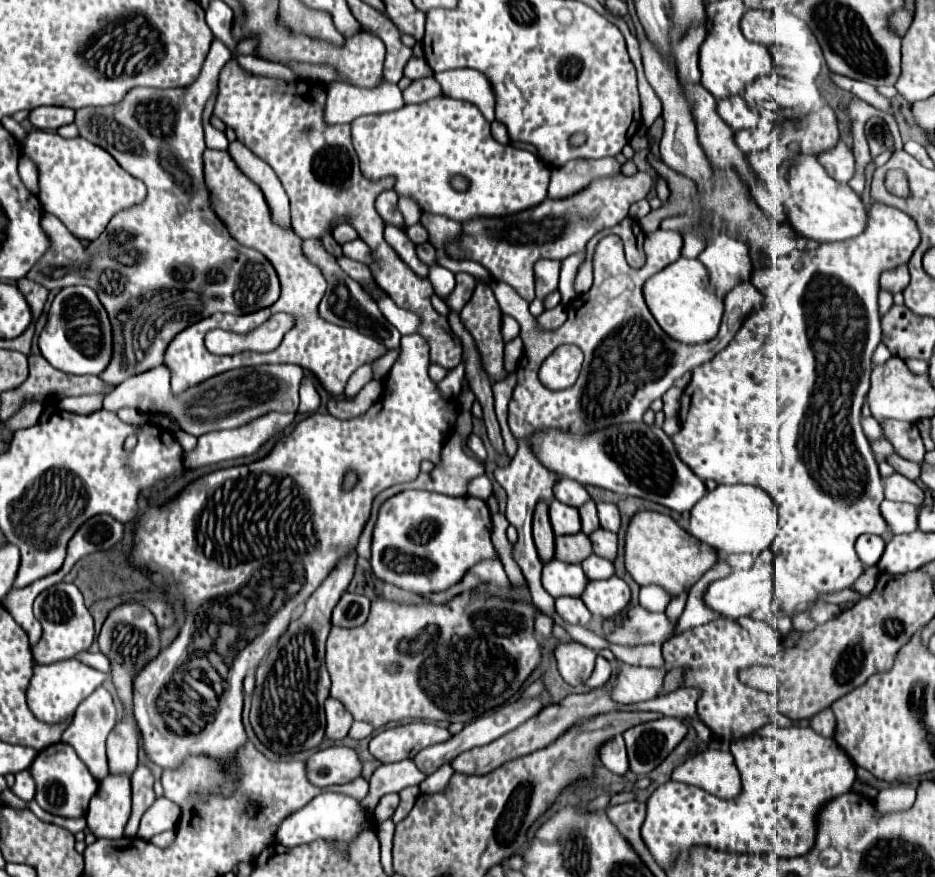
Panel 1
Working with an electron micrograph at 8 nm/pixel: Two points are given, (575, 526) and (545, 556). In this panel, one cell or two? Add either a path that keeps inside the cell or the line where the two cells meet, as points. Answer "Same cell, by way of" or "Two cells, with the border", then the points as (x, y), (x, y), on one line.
Two cells, with the border (549, 504), (550, 522), (553, 526), (553, 531), (555, 532), (556, 536)

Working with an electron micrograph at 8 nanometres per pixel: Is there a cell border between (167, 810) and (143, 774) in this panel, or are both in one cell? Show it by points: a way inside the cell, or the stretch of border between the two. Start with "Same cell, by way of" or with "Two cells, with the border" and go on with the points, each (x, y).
Two cells, with the border (136, 836), (141, 817), (155, 803), (156, 798)

